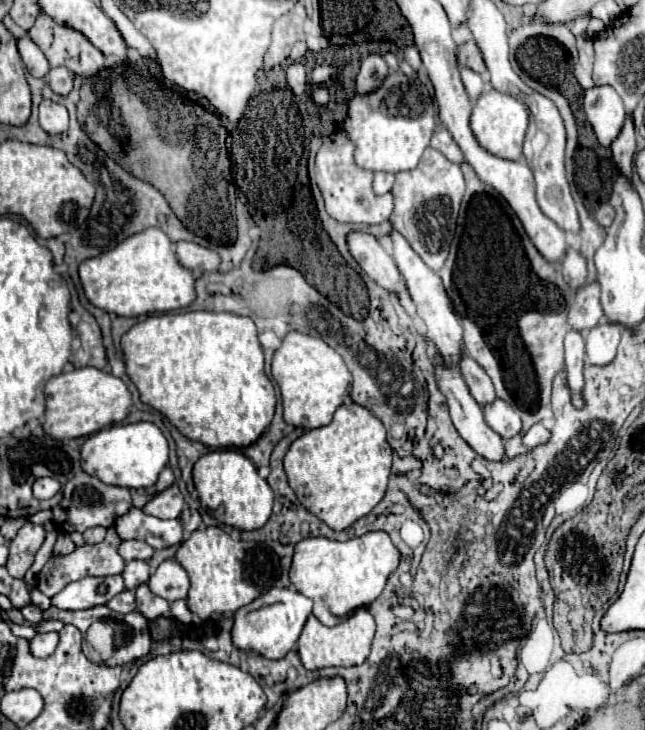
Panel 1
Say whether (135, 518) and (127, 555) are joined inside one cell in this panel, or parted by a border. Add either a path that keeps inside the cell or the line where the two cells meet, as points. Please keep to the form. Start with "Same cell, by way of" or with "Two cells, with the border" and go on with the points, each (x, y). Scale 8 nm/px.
Two cells, with the border (123, 540), (145, 541), (146, 543), (148, 543), (148, 545), (151, 545), (155, 550)

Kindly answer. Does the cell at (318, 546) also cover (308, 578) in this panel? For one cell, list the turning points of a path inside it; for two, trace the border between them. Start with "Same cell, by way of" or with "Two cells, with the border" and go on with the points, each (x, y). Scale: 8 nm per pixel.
Same cell, by way of (308, 562)

